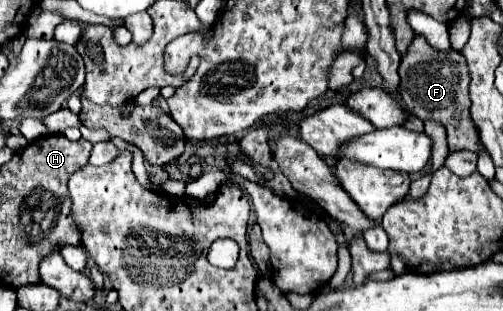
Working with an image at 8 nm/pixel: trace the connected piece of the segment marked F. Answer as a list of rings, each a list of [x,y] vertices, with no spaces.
[[[415,35],[409,49],[401,57],[399,65],[399,77],[401,77],[401,99],[405,105],[405,111],[409,115],[419,117],[421,121],[437,121],[447,129],[447,141],[449,151],[457,149],[469,149],[469,151],[483,151],[483,143],[479,137],[479,129],[469,113],[471,109],[471,97],[469,97],[469,67],[465,61],[465,55],[455,49],[437,51],[435,47],[429,47],[427,39],[423,35]]]

